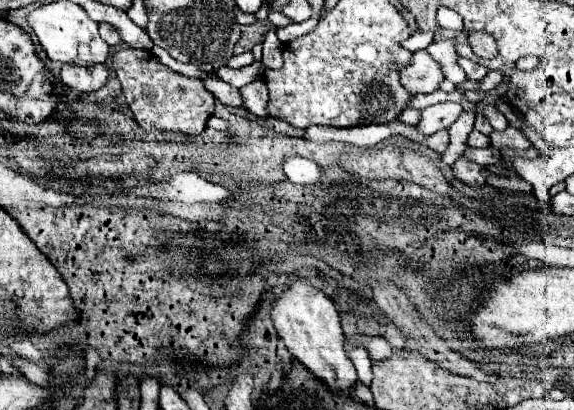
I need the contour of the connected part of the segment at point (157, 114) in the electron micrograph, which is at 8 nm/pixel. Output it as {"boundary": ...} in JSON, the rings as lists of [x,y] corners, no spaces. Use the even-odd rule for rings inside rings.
{"boundary":[[[133,47],[121,49],[113,55],[113,71],[123,87],[123,95],[135,121],[145,133],[181,131],[187,135],[199,135],[205,129],[207,119],[213,115],[213,93],[207,91],[199,79],[185,77],[163,65],[151,51]]]}

